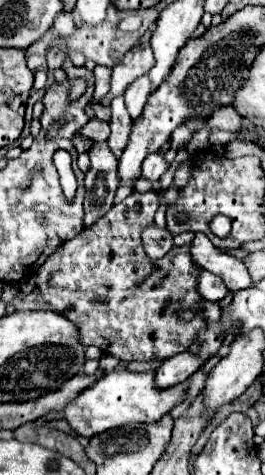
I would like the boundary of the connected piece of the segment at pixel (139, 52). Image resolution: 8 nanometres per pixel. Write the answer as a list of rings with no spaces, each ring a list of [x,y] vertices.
[[[139,43],[135,45],[119,65],[113,67],[113,75],[111,75],[111,89],[109,93],[101,99],[103,107],[109,107],[109,103],[123,95],[125,89],[137,81],[141,75],[145,75],[149,71],[149,67],[155,65],[155,58],[150,45],[147,43]]]

